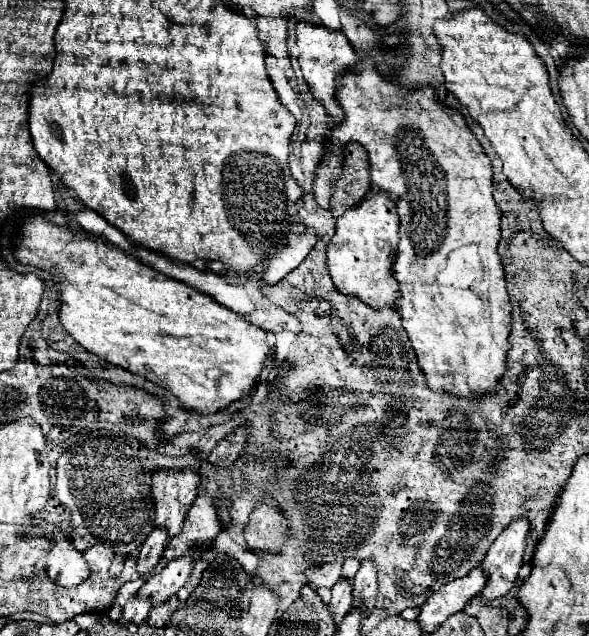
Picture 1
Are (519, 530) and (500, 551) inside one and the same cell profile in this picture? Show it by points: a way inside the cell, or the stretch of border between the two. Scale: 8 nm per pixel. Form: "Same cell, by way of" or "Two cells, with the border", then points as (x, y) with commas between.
Same cell, by way of (515, 538)

